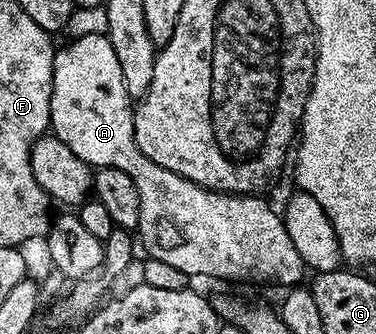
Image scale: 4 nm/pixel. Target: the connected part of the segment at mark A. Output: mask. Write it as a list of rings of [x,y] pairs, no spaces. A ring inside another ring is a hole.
[[[92,32],[57,51],[50,98],[51,135],[66,142],[66,146],[70,146],[70,150],[93,169],[117,168],[134,178],[140,199],[138,240],[148,256],[162,258],[162,262],[182,270],[189,278],[217,276],[220,280],[277,280],[287,286],[296,286],[303,281],[300,279],[304,276],[304,264],[309,264],[313,273],[334,272],[341,267],[340,239],[318,198],[299,190],[293,191],[283,224],[279,214],[266,201],[260,200],[264,198],[259,195],[211,192],[209,188],[198,186],[150,162],[150,158],[138,150],[133,115],[134,101],[128,95],[126,82],[122,82],[122,66],[118,66],[118,54],[114,54],[114,46],[110,46],[107,35]]]

